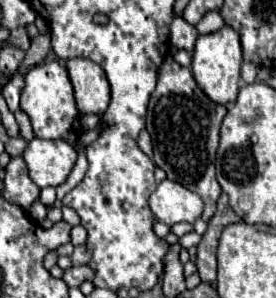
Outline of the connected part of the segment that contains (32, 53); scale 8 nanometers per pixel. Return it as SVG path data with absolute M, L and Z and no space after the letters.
M37 35L35 39L31 39L31 47L29 47L29 51L27 51L27 57L25 57L25 61L19 65L19 69L17 69L17 71L27 73L31 65L41 63L41 61L47 57L49 49L51 49L49 39L51 39L49 35Z

